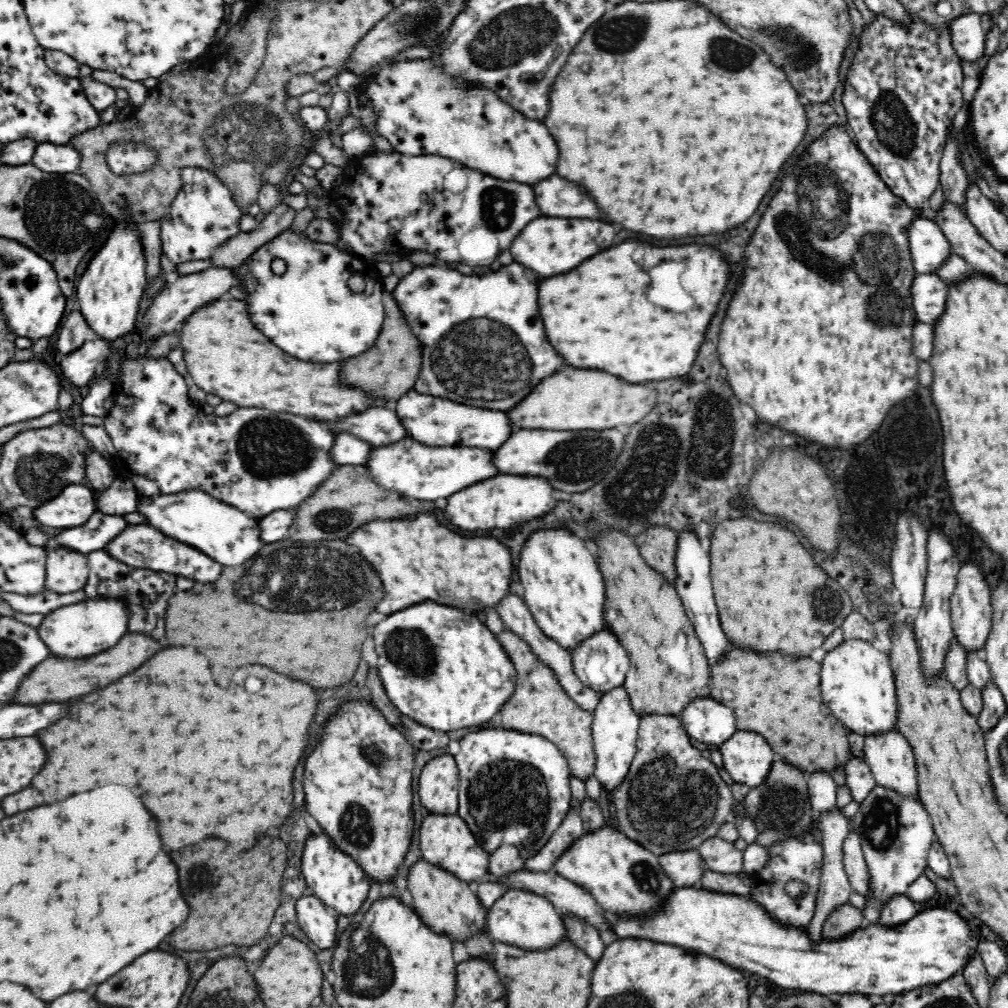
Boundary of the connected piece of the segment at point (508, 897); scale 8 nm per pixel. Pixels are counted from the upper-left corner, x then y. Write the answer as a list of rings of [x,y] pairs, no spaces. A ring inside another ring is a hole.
[[[511,888],[488,909],[488,933],[495,942],[502,942],[526,952],[556,949],[569,940],[564,917],[547,899],[534,892]]]

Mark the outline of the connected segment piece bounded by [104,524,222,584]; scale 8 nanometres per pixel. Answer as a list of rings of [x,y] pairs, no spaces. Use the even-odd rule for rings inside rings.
[[[129,524],[128,528],[122,530],[120,536],[106,544],[104,549],[116,560],[120,560],[132,567],[174,574],[176,578],[186,578],[186,580],[192,580],[192,582],[214,584],[222,574],[222,564],[212,560],[210,556],[198,549],[166,536],[150,524]]]

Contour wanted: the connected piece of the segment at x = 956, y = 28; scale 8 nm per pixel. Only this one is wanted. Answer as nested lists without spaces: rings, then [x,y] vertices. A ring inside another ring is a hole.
[[[970,13],[951,21],[949,26],[951,41],[962,62],[978,62],[985,58],[986,33],[980,22],[980,14]]]

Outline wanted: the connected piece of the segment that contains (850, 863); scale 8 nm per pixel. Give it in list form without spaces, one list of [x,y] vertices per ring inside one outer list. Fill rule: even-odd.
[[[852,830],[848,831],[844,837],[841,861],[853,892],[865,896],[869,889],[869,870],[860,837]]]

